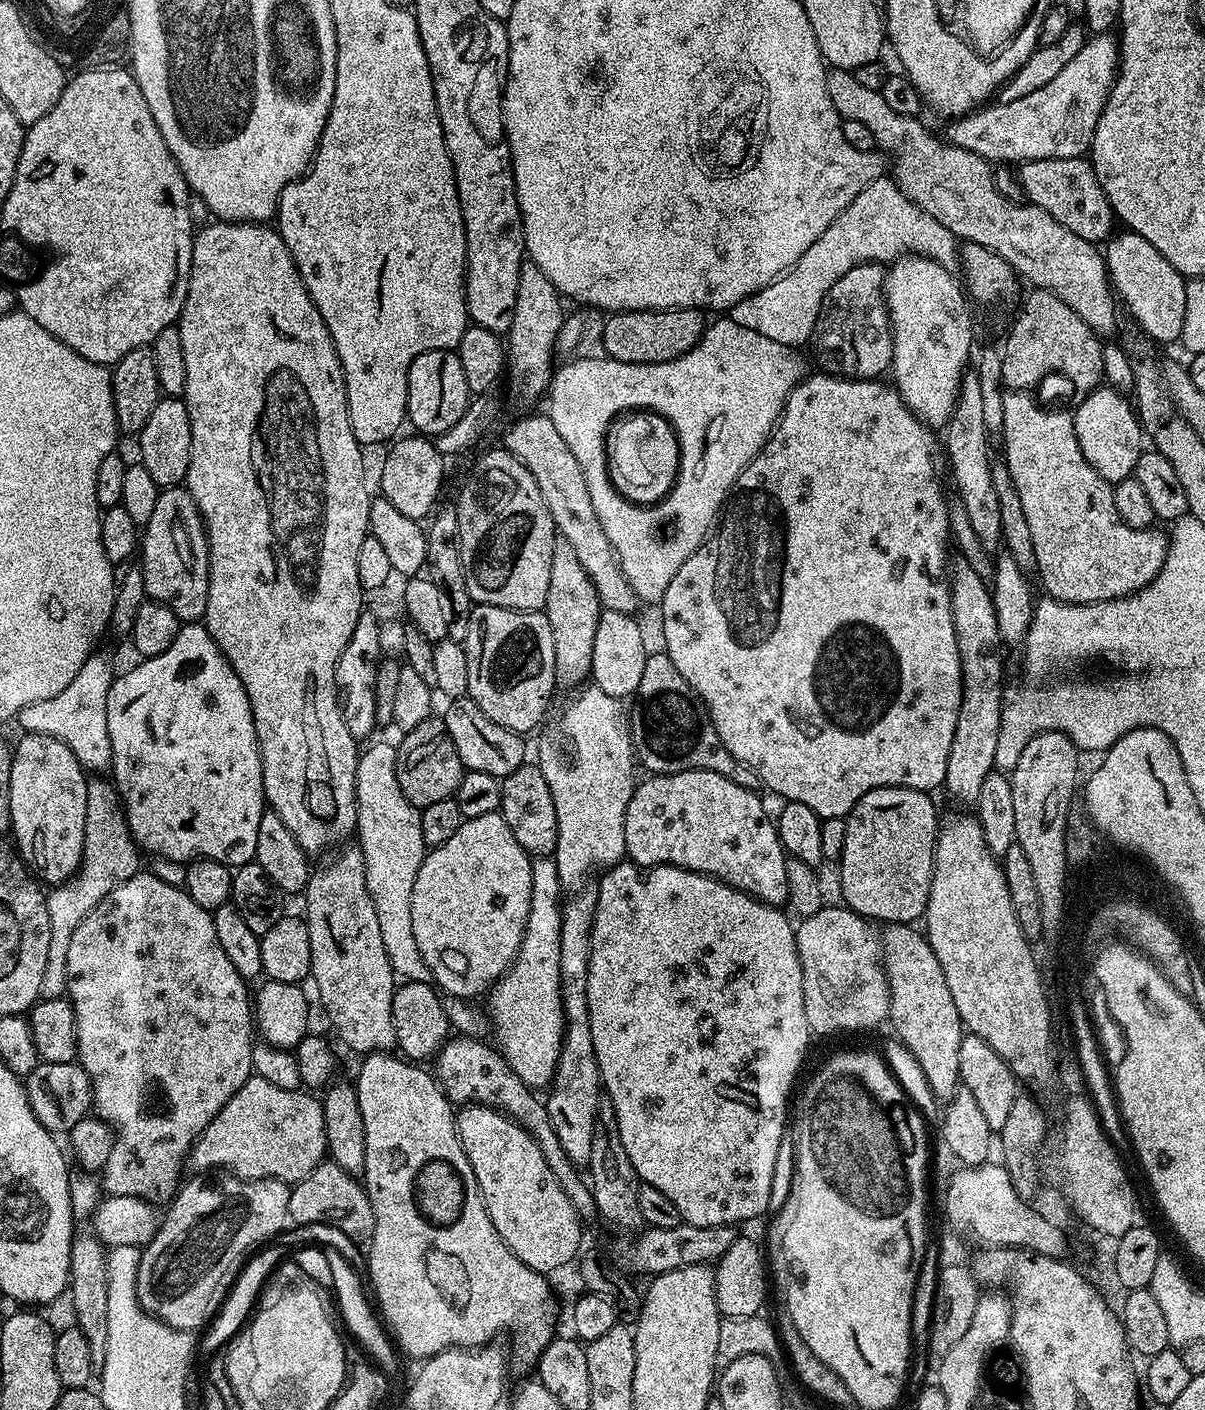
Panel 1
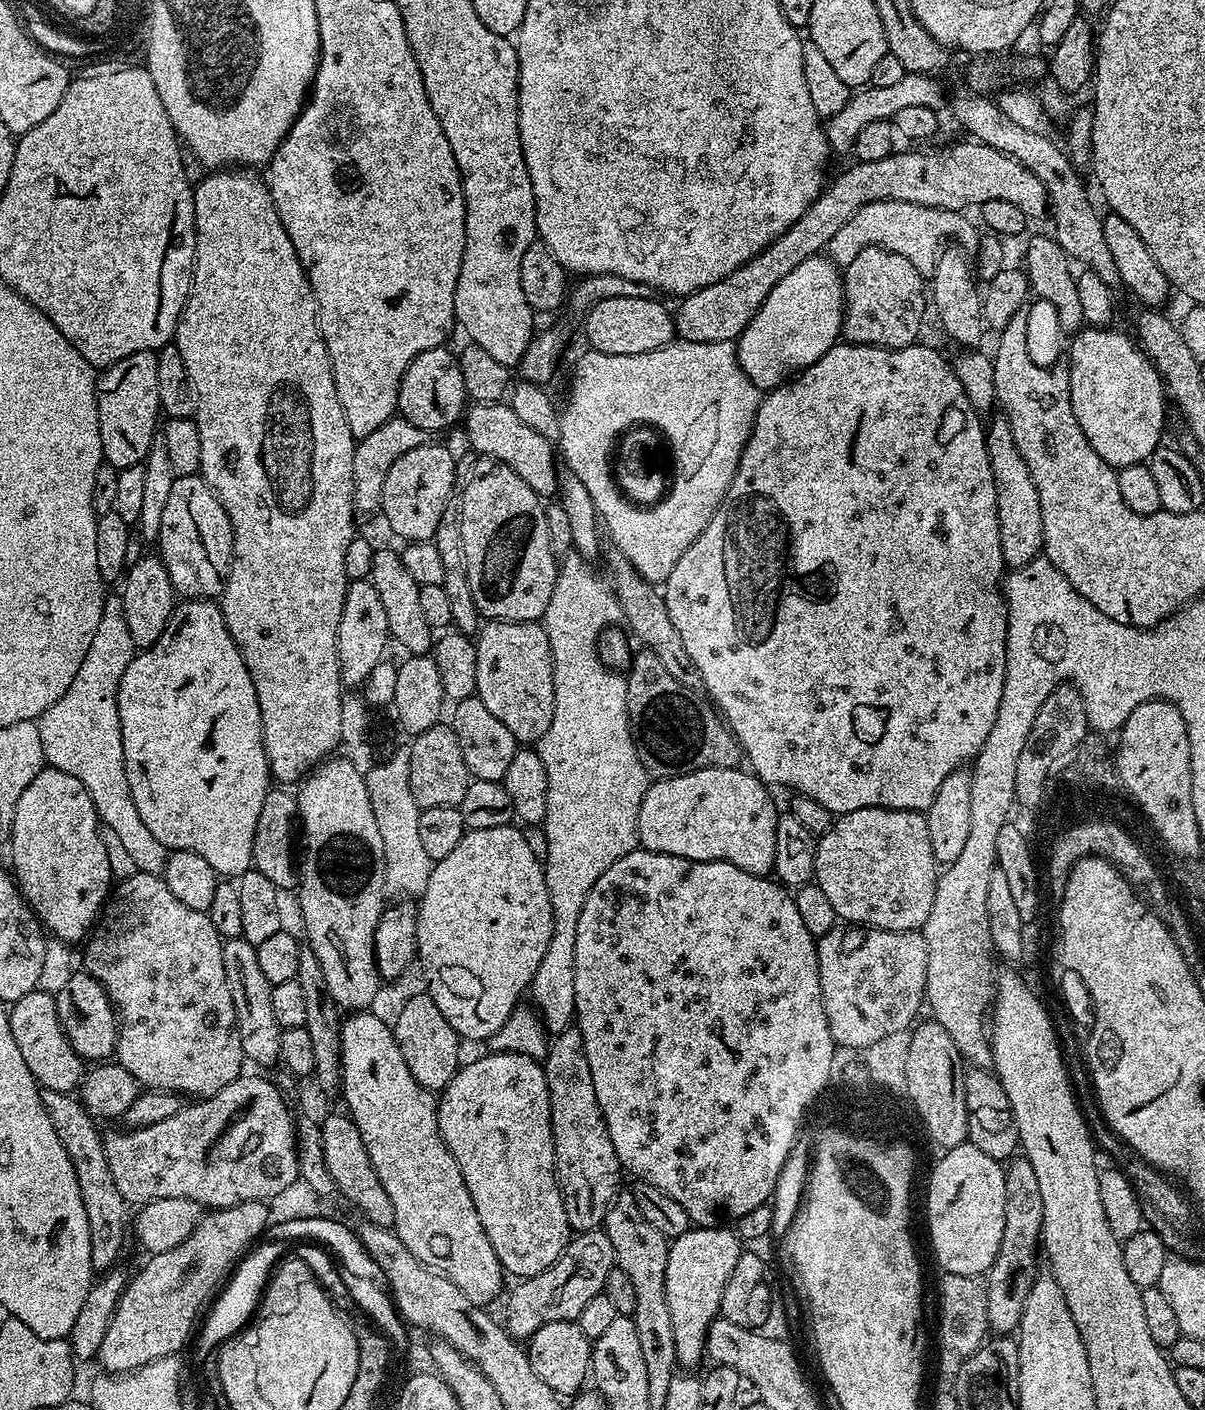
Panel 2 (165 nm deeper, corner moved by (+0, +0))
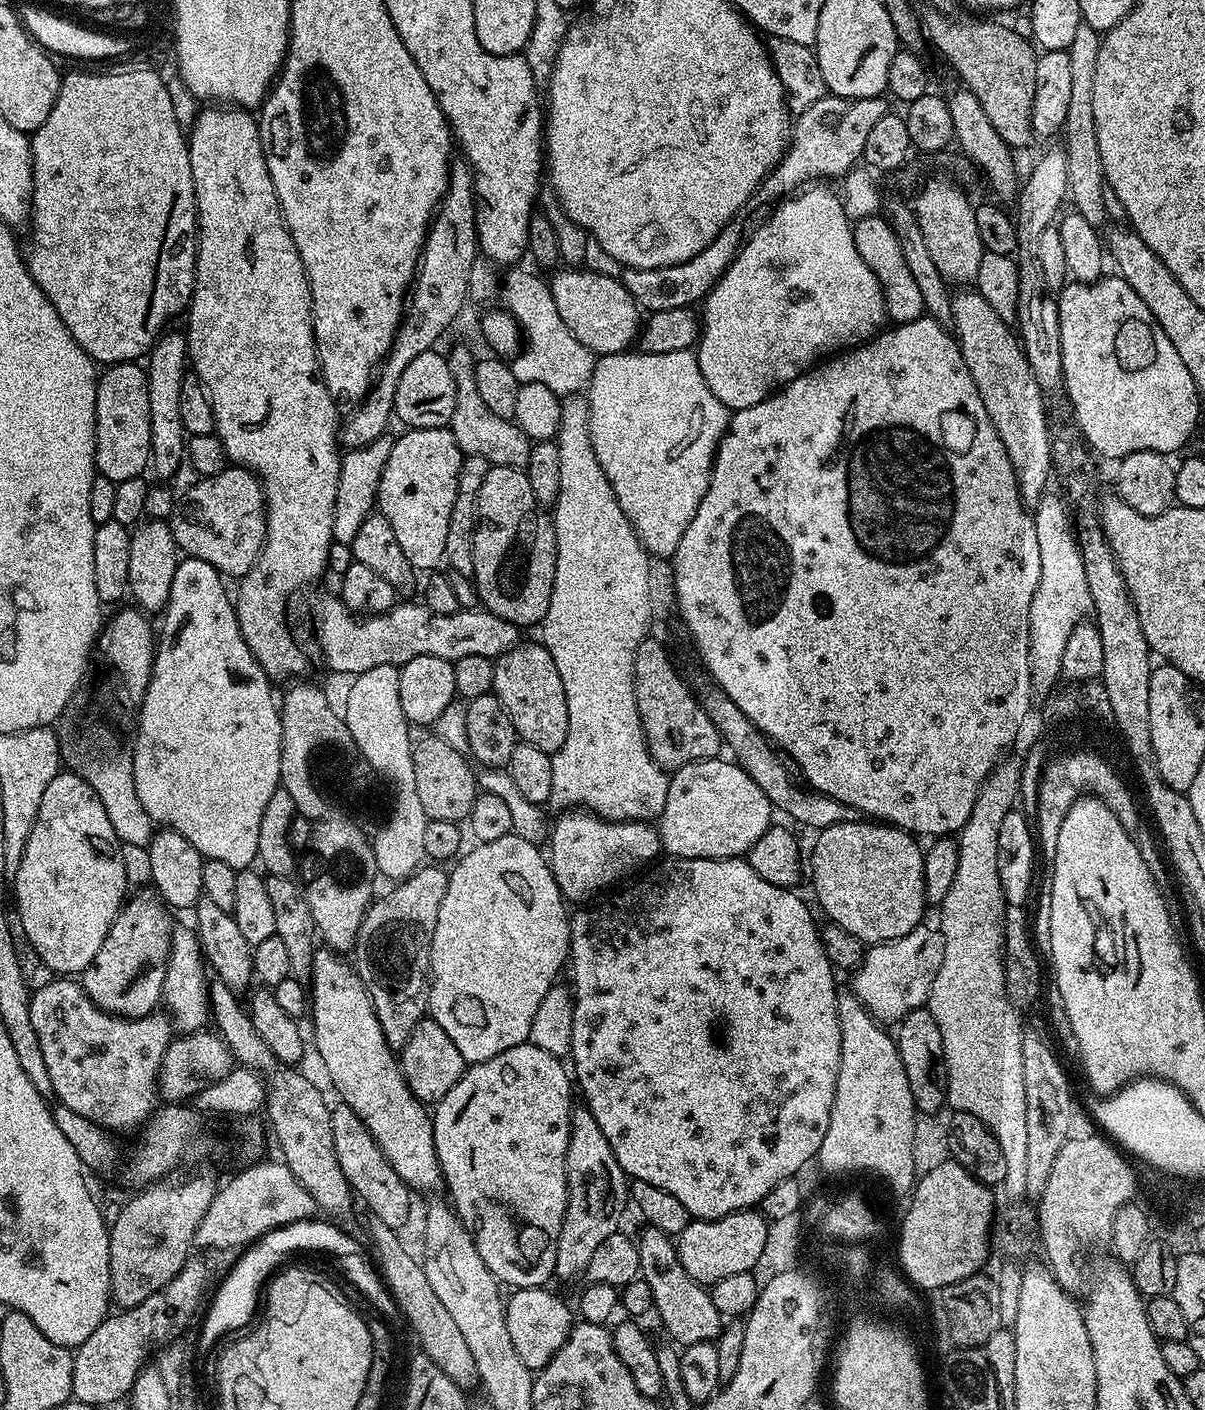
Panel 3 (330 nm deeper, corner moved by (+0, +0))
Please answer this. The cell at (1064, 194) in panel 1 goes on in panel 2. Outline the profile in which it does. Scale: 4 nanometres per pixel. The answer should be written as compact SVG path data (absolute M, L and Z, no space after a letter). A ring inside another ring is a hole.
M967 143L932 148L929 152L896 150L878 162L853 163L853 168L846 169L833 184L831 181L825 187L806 214L790 226L790 230L750 258L750 262L726 274L726 278L683 297L677 303L680 305L674 308L676 336L686 342L739 341L754 314L758 314L762 302L770 298L770 290L774 290L774 286L778 286L778 282L782 282L794 266L802 266L806 258L821 255L822 250L827 249L830 238L834 238L834 234L838 234L838 230L842 230L842 226L846 226L846 222L867 204L897 200L964 212L968 208L975 209L982 202L1001 200L1018 206L1018 210L1029 218L1036 218L1043 212L1045 215L1049 211L1047 190L1030 170L1026 170L1026 166L1022 166L1022 162L1007 156L1002 150L994 150L994 146Z

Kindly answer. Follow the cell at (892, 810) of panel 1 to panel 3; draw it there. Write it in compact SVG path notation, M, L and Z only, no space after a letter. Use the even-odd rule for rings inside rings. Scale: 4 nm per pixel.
M858 818L854 822L846 822L843 820L841 824L835 824L829 828L819 829L815 833L816 845L812 848L812 888L816 891L816 900L820 903L820 908L825 912L827 919L831 923L836 924L842 929L854 934L855 938L863 941L865 945L881 944L884 940L893 940L894 938L902 938L906 934L910 934L910 930L921 927L924 916L924 908L926 909L926 901L924 898L924 853L921 841L917 839L911 832L904 831L903 828L895 827L891 824L883 822L869 822L867 819Z

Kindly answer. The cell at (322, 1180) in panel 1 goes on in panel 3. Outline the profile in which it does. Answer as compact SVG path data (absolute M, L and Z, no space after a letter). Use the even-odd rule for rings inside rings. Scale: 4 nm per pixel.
M343 1102L337 1103L332 1108L332 1125L334 1126L334 1154L338 1158L338 1166L342 1166L342 1174L346 1174L346 1182L351 1186L353 1193L357 1197L364 1199L366 1207L372 1211L371 1215L375 1219L386 1222L386 1226L397 1230L412 1216L412 1196L413 1189L409 1188L402 1178L398 1178L394 1166L382 1154L378 1142L366 1130L362 1118L350 1110Z

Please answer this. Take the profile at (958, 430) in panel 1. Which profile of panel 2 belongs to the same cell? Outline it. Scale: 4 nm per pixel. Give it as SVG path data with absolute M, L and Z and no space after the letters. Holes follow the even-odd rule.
M948 246L941 251L934 274L930 277L930 304L936 307L936 316L940 319L940 324L944 327L944 332L953 340L954 343L960 344L956 346L963 346L965 349L972 350L977 347L976 344L984 336L986 331L986 323L983 314L983 302L981 300L981 289L976 289L978 285L977 277L974 275L973 265L964 256L965 253L959 247Z

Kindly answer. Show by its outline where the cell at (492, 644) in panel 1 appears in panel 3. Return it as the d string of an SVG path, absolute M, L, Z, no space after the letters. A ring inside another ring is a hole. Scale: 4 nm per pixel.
M521 642L509 652L495 657L492 692L502 702L517 737L523 743L538 746L538 750L551 754L566 742L570 730L566 694L562 690L562 678L558 678L558 666L554 666L554 658L550 658L550 650L546 650L543 643Z

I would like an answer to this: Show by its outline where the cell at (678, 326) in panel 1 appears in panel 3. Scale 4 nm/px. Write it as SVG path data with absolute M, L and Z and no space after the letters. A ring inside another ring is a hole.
M584 266L561 269L561 272L551 273L550 283L558 314L562 322L566 322L570 334L597 357L629 351L642 327L642 309L624 283L604 272L587 272Z

